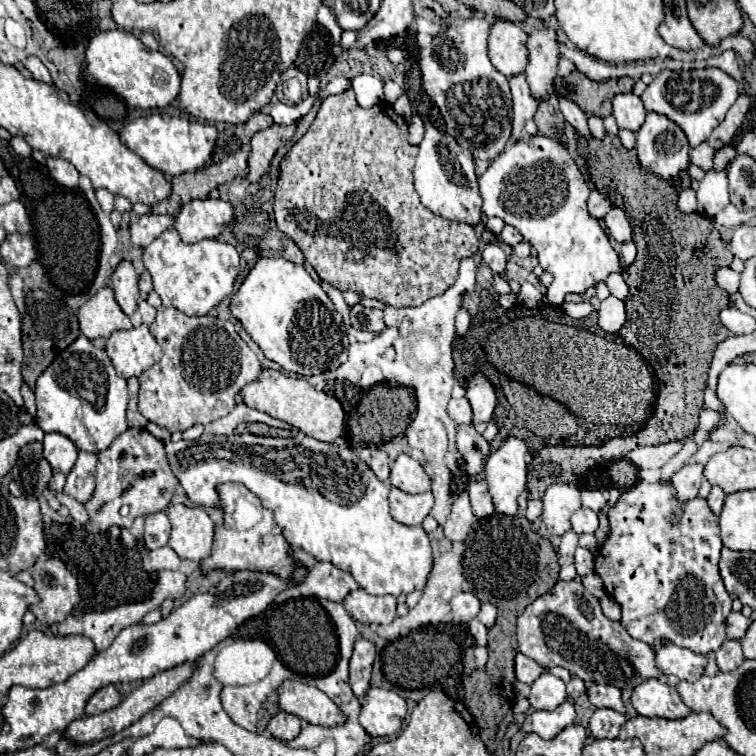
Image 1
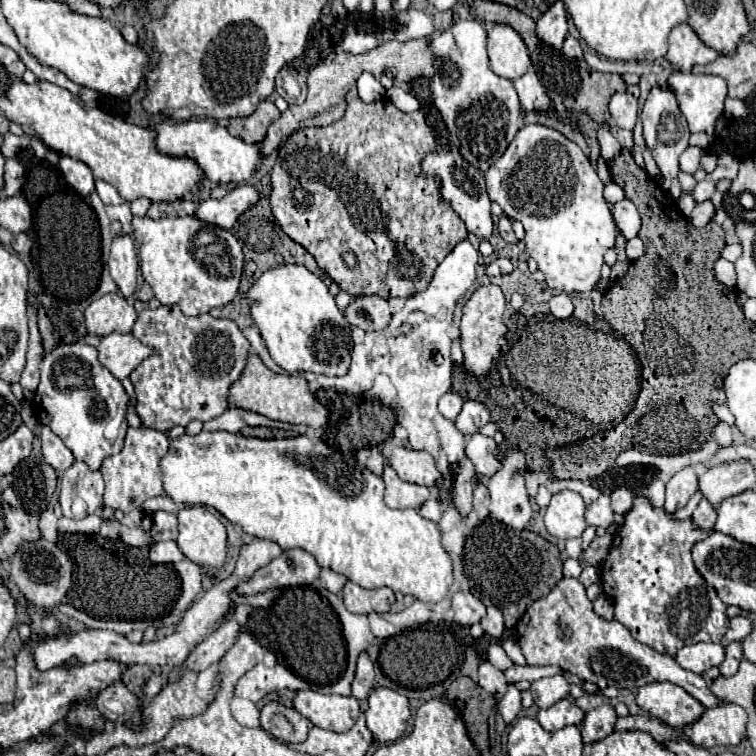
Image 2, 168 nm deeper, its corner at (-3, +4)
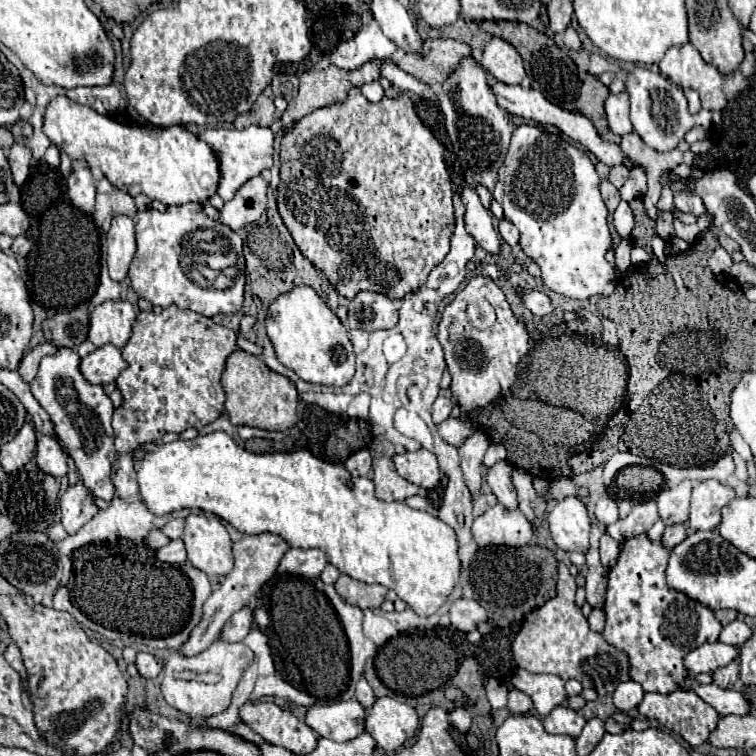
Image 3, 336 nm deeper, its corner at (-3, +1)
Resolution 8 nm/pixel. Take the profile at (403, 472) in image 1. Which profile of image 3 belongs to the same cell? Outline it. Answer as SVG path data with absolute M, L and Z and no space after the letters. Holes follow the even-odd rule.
M425 448L415 450L415 452L395 454L393 462L395 462L397 472L405 480L409 480L409 482L413 482L421 488L433 488L441 480L437 458L435 458L433 452L429 452Z

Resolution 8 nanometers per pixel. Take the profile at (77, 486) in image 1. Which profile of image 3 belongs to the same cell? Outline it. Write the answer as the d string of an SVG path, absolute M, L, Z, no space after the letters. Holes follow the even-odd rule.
M79 482L77 486L71 486L61 498L61 524L65 526L67 534L75 534L97 514L97 510L99 508L93 504L91 492Z

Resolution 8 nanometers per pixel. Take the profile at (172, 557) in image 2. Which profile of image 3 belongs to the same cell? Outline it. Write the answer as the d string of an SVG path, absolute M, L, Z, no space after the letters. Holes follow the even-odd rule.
M173 540L171 544L163 546L161 550L157 550L157 558L165 564L181 564L187 560L187 552L185 552L185 544L181 540Z

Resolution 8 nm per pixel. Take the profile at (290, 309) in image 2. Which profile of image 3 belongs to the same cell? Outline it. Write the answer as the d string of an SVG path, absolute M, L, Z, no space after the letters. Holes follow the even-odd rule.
M297 286L271 304L267 316L267 336L275 346L279 362L291 368L305 382L345 386L355 374L355 352L345 326L309 286Z

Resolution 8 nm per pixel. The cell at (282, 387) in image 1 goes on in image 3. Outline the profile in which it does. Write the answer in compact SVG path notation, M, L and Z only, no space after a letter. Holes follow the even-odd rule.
M235 350L229 354L225 372L221 378L225 388L225 410L235 426L255 426L261 430L287 430L297 424L297 404L299 394L295 384L273 370L267 368L263 358Z

